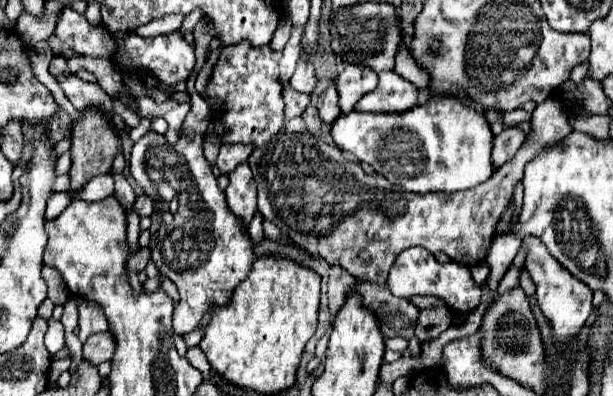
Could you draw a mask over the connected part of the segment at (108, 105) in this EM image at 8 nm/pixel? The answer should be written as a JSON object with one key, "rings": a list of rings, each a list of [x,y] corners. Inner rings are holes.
{"rings":[[[58,75],[58,83],[78,111],[84,111],[88,107],[100,107],[112,117],[112,97],[104,93],[98,83],[82,81],[76,75]]]}

